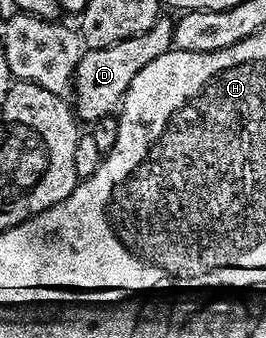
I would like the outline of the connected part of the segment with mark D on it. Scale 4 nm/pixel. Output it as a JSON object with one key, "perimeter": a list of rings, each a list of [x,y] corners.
{"perimeter":[[[161,16],[144,34],[122,40],[118,44],[110,44],[97,50],[85,49],[78,60],[74,79],[74,113],[81,123],[93,124],[108,115],[119,111],[124,93],[130,88],[130,80],[150,64],[150,60],[158,60],[166,51],[173,49],[173,19]]]}

